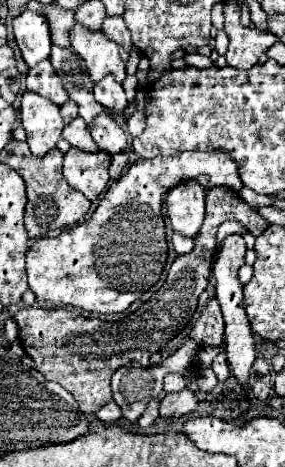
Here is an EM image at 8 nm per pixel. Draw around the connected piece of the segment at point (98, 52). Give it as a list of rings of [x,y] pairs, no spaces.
[[[76,23],[72,31],[72,49],[86,61],[92,83],[102,81],[106,73],[112,73],[116,81],[124,81],[126,67],[118,55],[118,45],[106,39],[102,31],[88,31]]]

